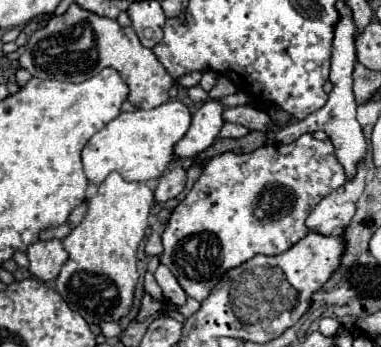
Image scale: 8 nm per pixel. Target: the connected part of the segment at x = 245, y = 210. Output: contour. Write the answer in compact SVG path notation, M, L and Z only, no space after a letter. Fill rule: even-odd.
M303 134L299 140L295 140L293 144L287 144L287 146L285 146L285 144L267 144L267 146L257 148L255 152L249 152L249 154L223 152L223 154L219 154L219 156L215 156L215 158L211 158L211 160L207 162L203 174L199 176L199 180L195 182L195 186L191 188L191 192L189 192L189 194L177 204L177 208L171 212L169 224L167 224L165 232L163 232L163 246L165 246L165 250L163 250L163 254L161 254L161 264L165 264L165 266L171 270L171 274L177 278L177 282L179 282L181 288L187 292L187 296L191 296L191 298L195 298L195 300L201 302L201 300L205 300L205 298L209 296L211 288L215 286L213 280L223 278L223 276L227 274L227 270L231 270L231 268L235 268L235 266L241 266L243 262L247 262L249 258L253 258L253 256L257 256L257 254L275 256L275 254L285 252L289 246L297 244L297 242L309 232L309 230L305 228L305 220L307 220L307 216L311 214L311 210L313 210L325 196L329 196L329 194L335 192L339 186L343 186L345 180L347 180L345 170L343 170L343 166L339 164L339 160L335 158L333 144L331 144L329 138L327 138L327 140L315 140L311 134Z

